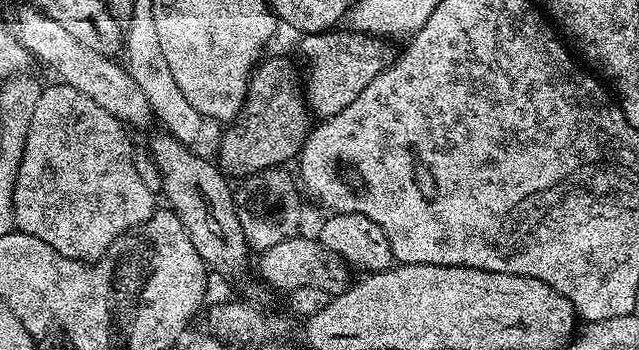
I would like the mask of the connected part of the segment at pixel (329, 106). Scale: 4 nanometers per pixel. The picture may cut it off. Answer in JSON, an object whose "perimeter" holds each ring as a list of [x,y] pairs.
{"perimeter":[[[331,30],[328,32],[312,32],[301,37],[302,40],[298,44],[298,52],[306,59],[306,68],[310,73],[304,76],[304,97],[306,106],[311,113],[318,118],[329,118],[340,114],[340,110],[344,110],[344,106],[356,102],[356,98],[360,98],[360,94],[364,90],[364,86],[368,86],[368,82],[372,82],[372,78],[376,78],[376,74],[380,74],[385,68],[389,68],[396,59],[395,49],[390,49],[385,39],[369,35],[365,32],[355,32],[353,30]]]}

